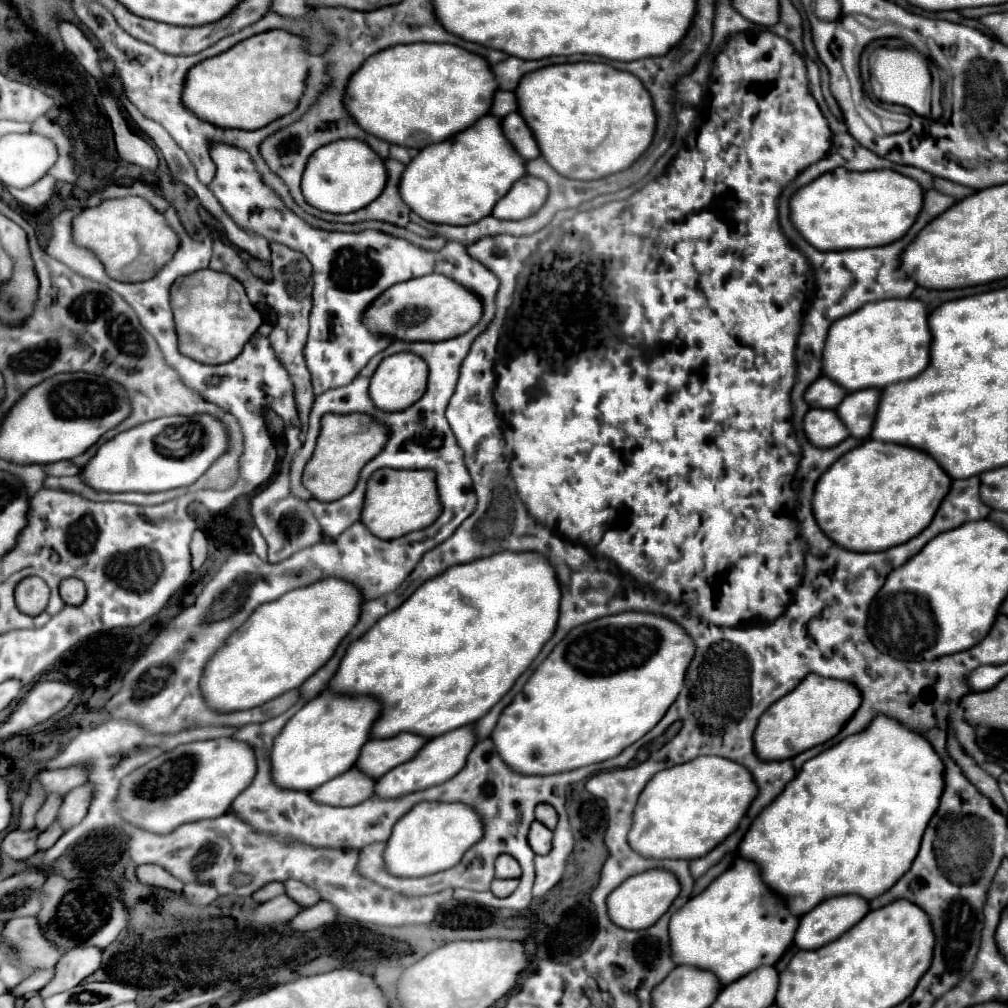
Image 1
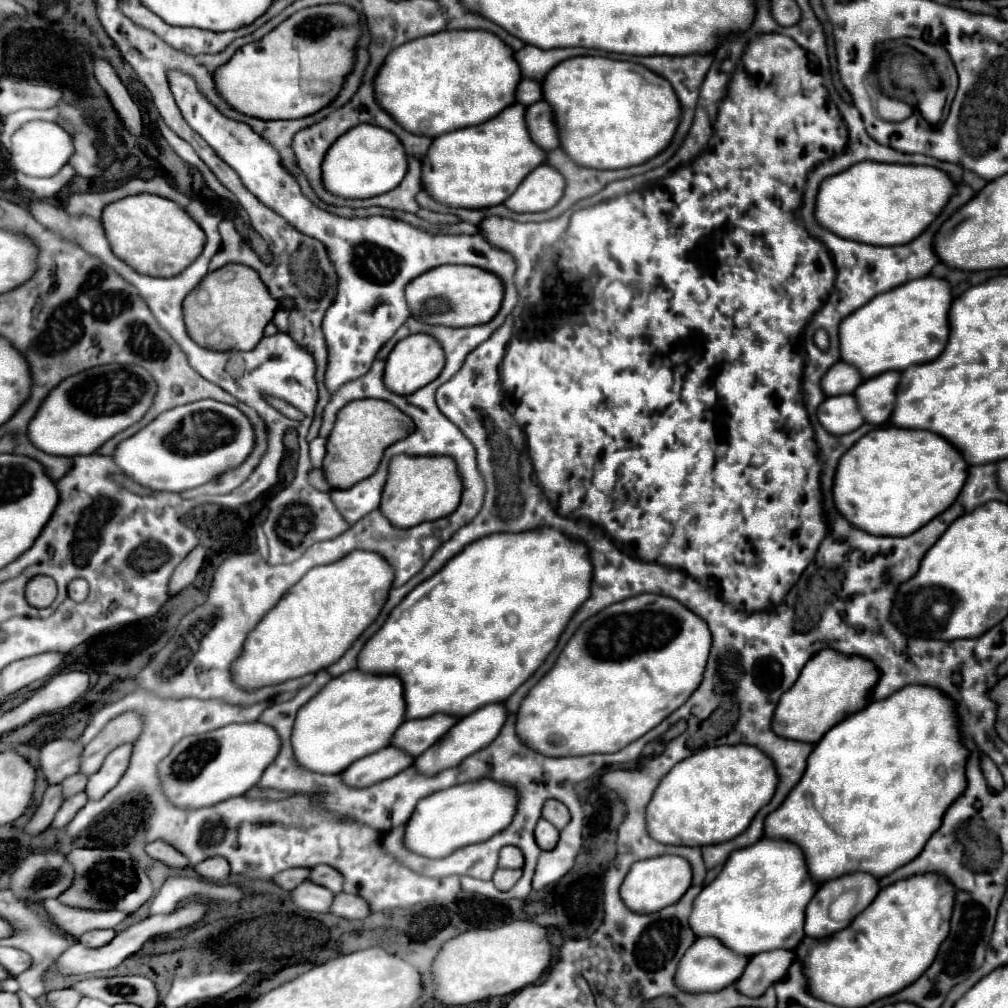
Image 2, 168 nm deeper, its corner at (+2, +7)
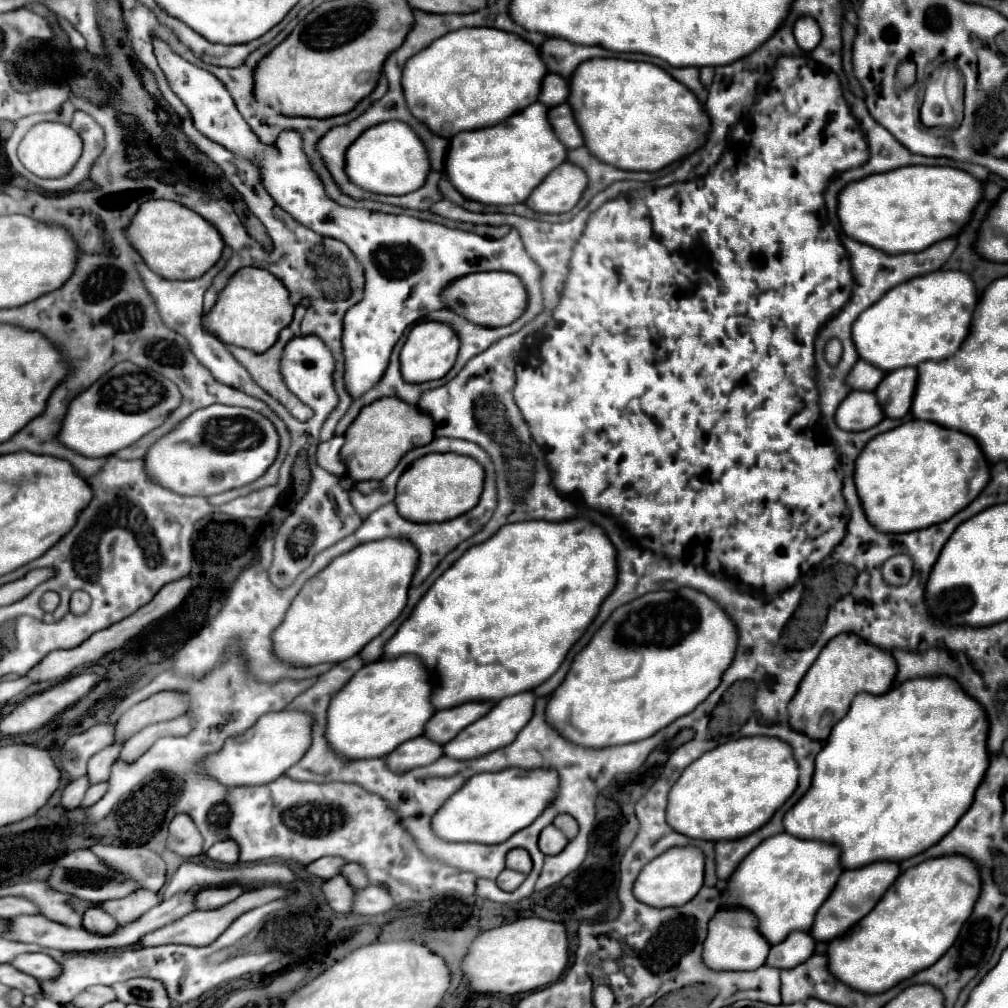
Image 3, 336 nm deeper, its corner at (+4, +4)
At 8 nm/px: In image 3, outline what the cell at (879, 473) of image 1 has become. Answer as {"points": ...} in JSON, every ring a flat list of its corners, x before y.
{"points":[[906,421,896,429,876,435,866,443,854,463,854,483,864,515,882,533,908,533,950,519,978,497,988,479,988,463,980,459,976,441,968,439,968,435,960,435,960,431,948,431,936,423,924,421]]}

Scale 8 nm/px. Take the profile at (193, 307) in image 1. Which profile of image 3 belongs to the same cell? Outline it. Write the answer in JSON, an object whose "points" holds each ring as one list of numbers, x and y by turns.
{"points":[[242,267,218,293,214,307,208,313,202,313,202,327,220,339,222,343,250,349,254,353,264,353,276,341,276,335,292,321,294,305,286,287,266,269]]}

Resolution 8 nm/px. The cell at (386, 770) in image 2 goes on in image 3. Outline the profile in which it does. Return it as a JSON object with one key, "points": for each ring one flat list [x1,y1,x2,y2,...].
{"points":[[414,737,414,739,402,743,400,747,396,747,386,757,386,765,388,765,388,769,392,769,396,773,404,773,404,771,416,769,420,765,434,763,438,757,442,757,442,745,432,743,426,737]]}

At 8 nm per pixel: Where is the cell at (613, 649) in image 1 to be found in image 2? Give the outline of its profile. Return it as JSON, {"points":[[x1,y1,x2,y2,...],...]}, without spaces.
{"points":[[640,594,624,602,616,602,604,608,600,614,586,620,578,628,578,632,570,638,570,642,558,656,554,668,530,690,530,694,526,696,526,700,522,702,518,710,518,736,522,736,522,740,534,750,538,748,538,752,542,752,544,756,584,756,584,754,618,752,626,744,638,740,640,736,650,732,654,726,658,726,670,712,680,708,694,694,694,688,698,688,698,684,702,682,702,672,706,670,708,656,710,656,710,628,706,628,706,620,690,612,686,606,682,606,682,602,664,594]]}

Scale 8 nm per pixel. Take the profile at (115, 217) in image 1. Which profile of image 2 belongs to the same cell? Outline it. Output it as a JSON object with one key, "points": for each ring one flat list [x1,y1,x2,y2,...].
{"points":[[136,194,112,202,104,208,102,226,114,254,148,276,176,276,202,254,206,244,200,224,184,208,156,194]]}

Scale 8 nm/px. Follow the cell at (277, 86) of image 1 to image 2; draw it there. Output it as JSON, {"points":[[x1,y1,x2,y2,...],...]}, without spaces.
{"points":[[322,4,292,14,260,42,246,44,228,64,218,68,214,78,220,94,242,114,262,120,292,120,316,114,338,96,346,76,354,68,356,48,362,36,360,18,362,14,348,4]]}

